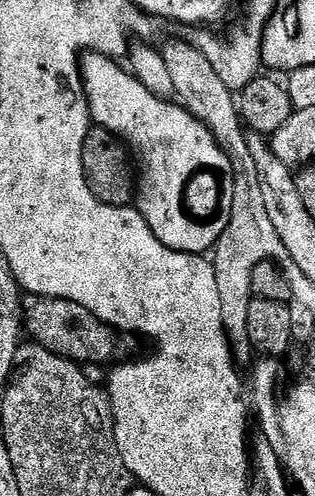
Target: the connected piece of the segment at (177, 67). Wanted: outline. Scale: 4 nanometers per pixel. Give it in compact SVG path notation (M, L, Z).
M176 36L166 39L160 51L172 77L175 96L187 111L202 121L213 133L216 143L229 153L239 165L249 160L249 144L247 142L244 125L239 119L239 112L235 108L234 93L223 82L218 70L202 52L190 47L189 43Z

